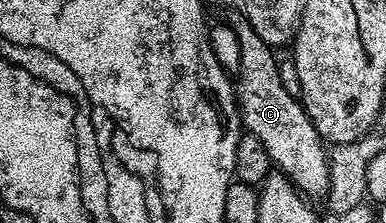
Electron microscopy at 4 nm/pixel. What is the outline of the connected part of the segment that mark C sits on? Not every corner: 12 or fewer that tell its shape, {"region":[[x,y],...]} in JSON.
{"region":[[237,29],[244,132],[306,198],[329,192],[329,154],[274,46]]}

